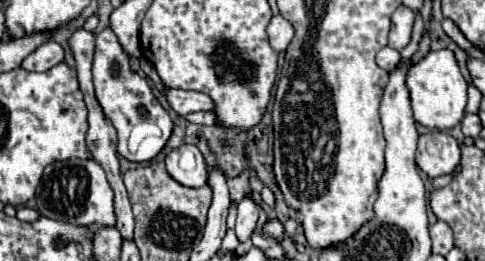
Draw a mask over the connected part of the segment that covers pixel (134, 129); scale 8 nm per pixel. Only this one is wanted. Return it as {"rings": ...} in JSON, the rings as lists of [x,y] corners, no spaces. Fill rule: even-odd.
{"rings":[[[105,28],[95,36],[93,84],[95,84],[95,96],[97,96],[105,116],[117,128],[117,134],[119,134],[117,152],[131,162],[153,160],[163,150],[165,142],[169,140],[173,122],[171,122],[167,110],[153,96],[147,80],[141,78],[139,74],[131,72],[129,56],[125,54],[123,46],[119,44],[119,40],[111,28]],[[113,62],[119,64],[119,76],[113,76],[113,72],[111,72]]]}

